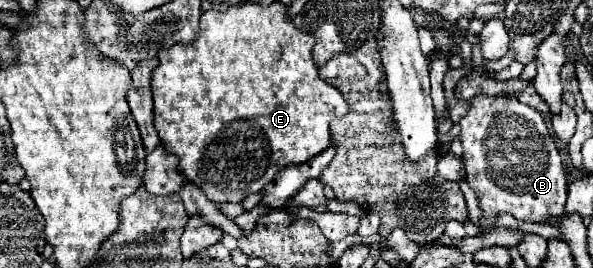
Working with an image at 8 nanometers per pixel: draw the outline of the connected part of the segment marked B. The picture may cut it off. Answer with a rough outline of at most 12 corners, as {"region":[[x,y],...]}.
{"region":[[478,92],[458,122],[482,210],[546,222],[568,174],[542,114]]}

